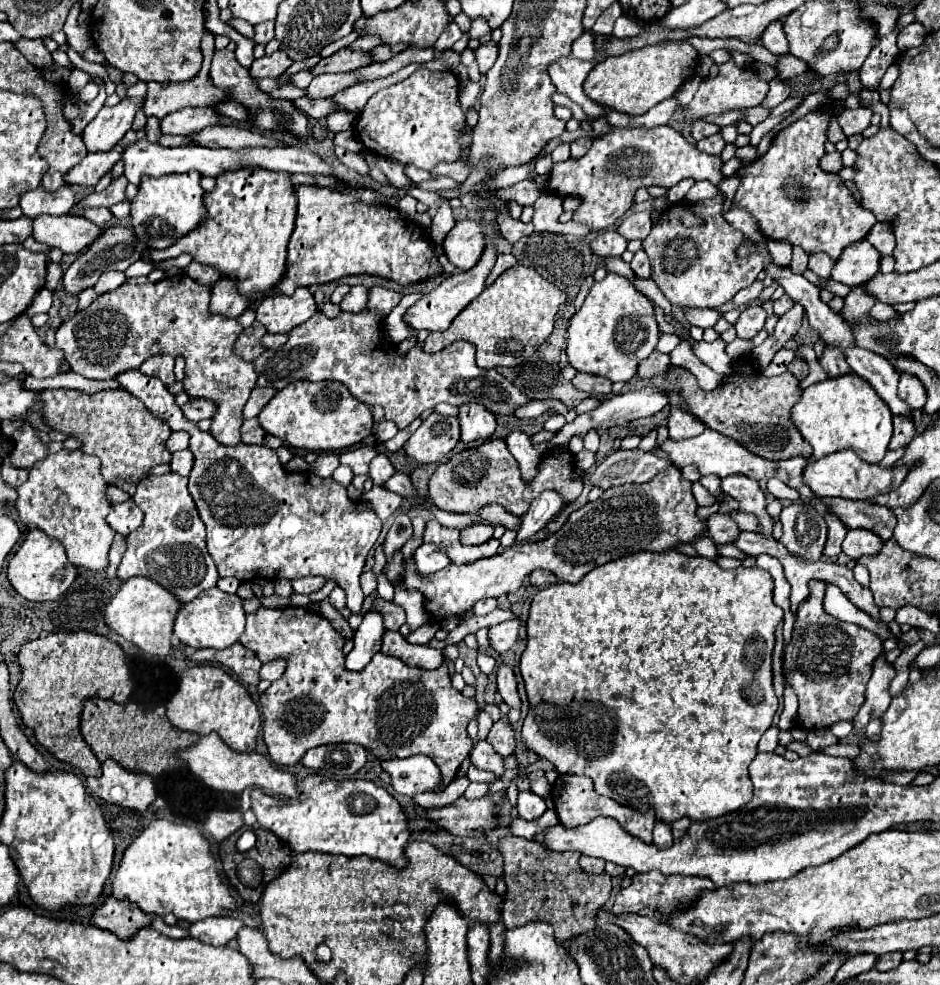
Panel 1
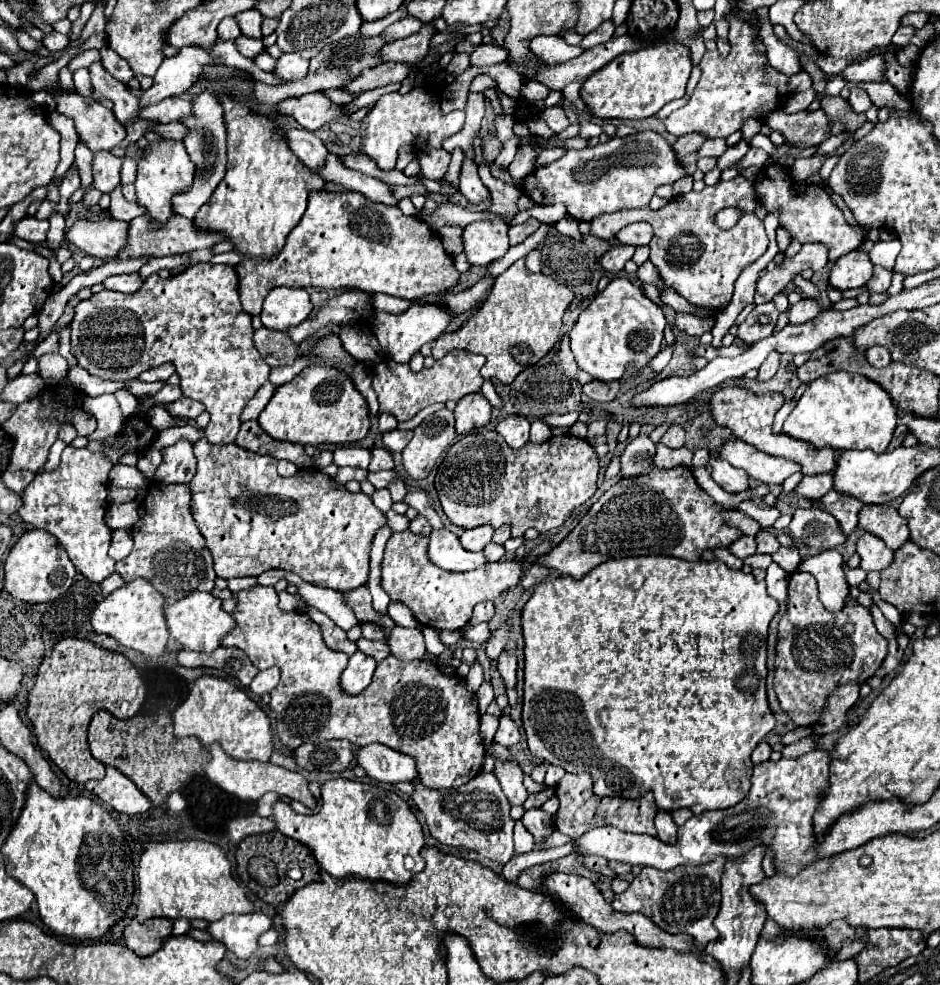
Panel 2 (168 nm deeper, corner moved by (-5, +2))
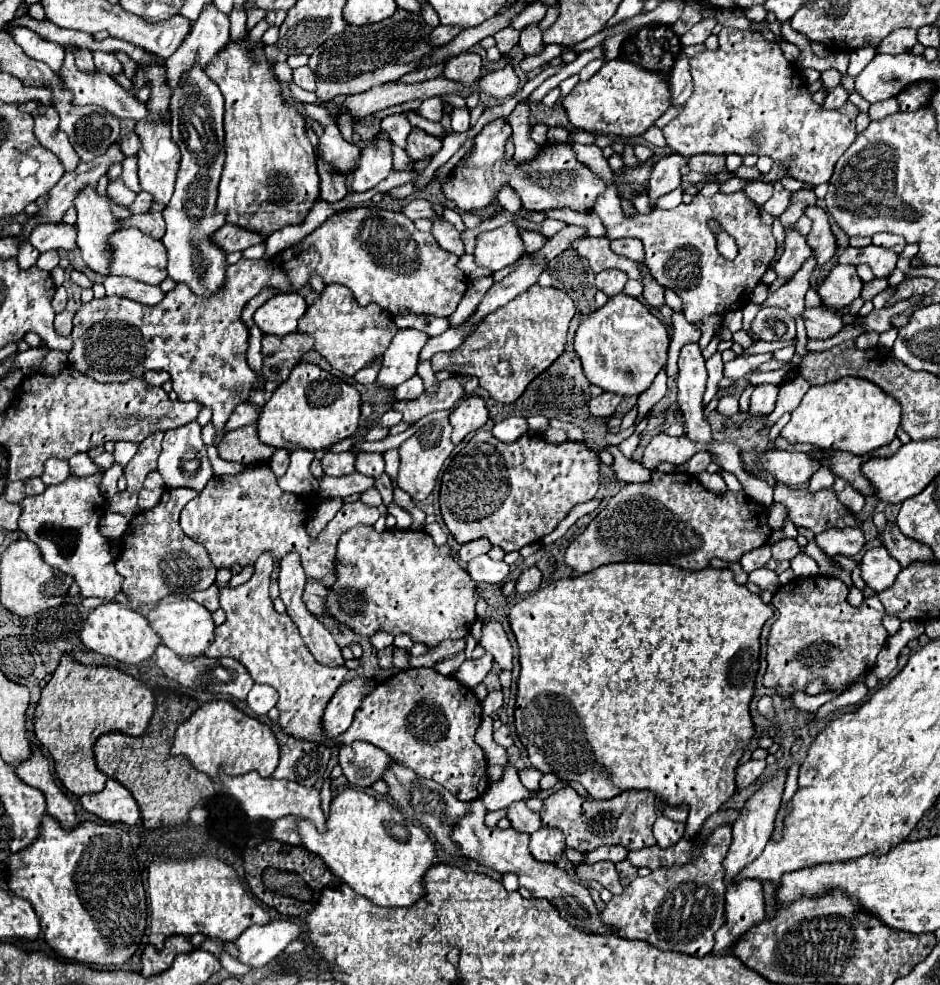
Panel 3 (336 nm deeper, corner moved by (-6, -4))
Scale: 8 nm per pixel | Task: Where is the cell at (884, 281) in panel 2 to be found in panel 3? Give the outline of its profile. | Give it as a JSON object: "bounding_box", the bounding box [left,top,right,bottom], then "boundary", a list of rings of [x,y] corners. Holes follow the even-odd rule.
{"bounding_box":[837,246,897,278],"boundary":[[[865,246],[865,248],[845,248],[839,256],[837,256],[838,264],[867,264],[875,278],[885,278],[895,270],[895,262],[897,262],[897,254],[891,248],[883,248],[883,246]]]}

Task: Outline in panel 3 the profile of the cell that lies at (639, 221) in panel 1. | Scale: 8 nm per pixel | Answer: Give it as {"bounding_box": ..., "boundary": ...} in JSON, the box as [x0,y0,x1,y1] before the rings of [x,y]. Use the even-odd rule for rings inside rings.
{"bounding_box":[611,238,643,260],"boundary":[[[623,238],[623,240],[611,240],[611,250],[619,256],[625,256],[629,260],[643,260],[643,244],[637,238]]]}

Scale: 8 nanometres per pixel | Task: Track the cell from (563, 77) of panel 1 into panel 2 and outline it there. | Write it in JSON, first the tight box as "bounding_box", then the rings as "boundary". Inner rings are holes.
{"bounding_box":[530,36,584,66],"boundary":[[[536,36],[530,42],[532,54],[544,62],[546,66],[556,66],[556,64],[564,64],[570,58],[580,56],[584,50],[578,46],[568,46],[560,36]]]}

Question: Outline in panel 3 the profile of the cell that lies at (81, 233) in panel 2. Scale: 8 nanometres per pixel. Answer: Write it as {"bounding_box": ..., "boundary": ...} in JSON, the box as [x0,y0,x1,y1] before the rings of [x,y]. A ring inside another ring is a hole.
{"bounding_box":[109,228,167,284],"boundary":[[[123,228],[111,236],[109,270],[115,276],[161,284],[167,278],[167,248],[137,228]]]}

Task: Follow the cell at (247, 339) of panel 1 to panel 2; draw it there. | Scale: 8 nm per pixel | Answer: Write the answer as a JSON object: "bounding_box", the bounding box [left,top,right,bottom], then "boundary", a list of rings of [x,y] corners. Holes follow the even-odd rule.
{"bounding_box":[254,326,298,366],"boundary":[[[264,326],[254,332],[254,346],[264,358],[264,362],[268,362],[270,366],[292,364],[298,356],[298,346],[290,340],[286,332],[270,330]]]}

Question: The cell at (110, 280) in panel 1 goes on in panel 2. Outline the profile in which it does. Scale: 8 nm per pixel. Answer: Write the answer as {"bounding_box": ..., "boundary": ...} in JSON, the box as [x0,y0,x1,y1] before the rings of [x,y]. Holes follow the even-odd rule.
{"bounding_box":[104,274,142,292],"boundary":[[[118,274],[118,276],[108,276],[104,280],[104,286],[108,290],[118,290],[118,292],[134,292],[142,286],[142,280],[138,274]]]}

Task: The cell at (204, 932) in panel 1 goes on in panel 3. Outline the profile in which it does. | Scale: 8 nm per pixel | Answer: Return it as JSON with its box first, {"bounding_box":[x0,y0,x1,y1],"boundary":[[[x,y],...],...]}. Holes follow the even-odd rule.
{"bounding_box":[235,920,301,968],"boundary":[[[273,920],[263,926],[251,926],[235,940],[239,960],[251,968],[263,968],[299,936],[301,928],[289,920]]]}

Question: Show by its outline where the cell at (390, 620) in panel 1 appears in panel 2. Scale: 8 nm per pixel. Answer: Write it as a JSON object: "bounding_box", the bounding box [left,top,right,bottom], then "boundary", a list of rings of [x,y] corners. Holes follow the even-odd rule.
{"bounding_box":[346,584,396,637],"boundary":[[[368,584],[346,592],[346,598],[348,598],[348,604],[354,610],[358,620],[370,620],[370,622],[382,624],[389,637],[392,629],[396,626],[396,622],[388,614],[380,614],[378,610],[372,608],[372,598],[370,598]]]}

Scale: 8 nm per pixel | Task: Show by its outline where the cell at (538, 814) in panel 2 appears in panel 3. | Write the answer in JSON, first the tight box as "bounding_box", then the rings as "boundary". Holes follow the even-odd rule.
{"bounding_box":[529,828,565,864],"boundary":[[[541,828],[531,836],[529,842],[529,850],[533,854],[533,858],[537,858],[539,862],[547,862],[547,864],[557,864],[565,852],[565,838],[563,832],[559,830],[551,830],[551,828]]]}

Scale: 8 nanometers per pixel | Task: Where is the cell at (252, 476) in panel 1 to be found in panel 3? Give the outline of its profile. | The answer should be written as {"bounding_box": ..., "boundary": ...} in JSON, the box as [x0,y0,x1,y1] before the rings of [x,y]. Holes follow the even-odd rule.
{"bounding_box":[181,464,379,586],"boundary":[[[259,464],[247,466],[239,476],[221,476],[219,480],[211,480],[205,490],[201,490],[199,496],[183,508],[181,528],[189,538],[205,546],[217,568],[231,568],[233,562],[239,562],[241,566],[253,564],[259,554],[267,550],[273,552],[275,560],[281,560],[287,552],[299,552],[307,578],[315,578],[325,586],[331,586],[331,582],[335,582],[333,564],[339,536],[357,524],[375,524],[379,510],[365,506],[361,500],[343,504],[315,540],[311,540],[305,530],[311,510],[313,508],[307,506],[303,496],[283,492],[277,486],[277,478],[267,464]]]}

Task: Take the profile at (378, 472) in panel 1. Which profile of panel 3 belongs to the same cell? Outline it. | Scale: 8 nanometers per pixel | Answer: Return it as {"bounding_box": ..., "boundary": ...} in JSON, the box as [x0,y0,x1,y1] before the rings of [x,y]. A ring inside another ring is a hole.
{"bounding_box":[355,452,385,478],"boundary":[[[359,452],[355,456],[355,470],[365,474],[365,476],[371,476],[371,478],[377,478],[379,474],[383,474],[383,468],[385,468],[385,462],[383,462],[383,456],[381,454],[375,454],[375,452]]]}

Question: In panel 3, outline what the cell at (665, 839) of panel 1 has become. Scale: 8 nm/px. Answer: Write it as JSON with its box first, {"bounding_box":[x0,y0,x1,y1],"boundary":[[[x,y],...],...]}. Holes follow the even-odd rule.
{"bounding_box":[653,814,685,848],"boundary":[[[659,814],[655,824],[653,824],[653,834],[655,834],[655,840],[659,846],[667,848],[667,846],[673,846],[677,840],[683,838],[683,830],[685,830],[685,824],[683,822],[675,822],[675,820],[669,820],[667,816]]]}

